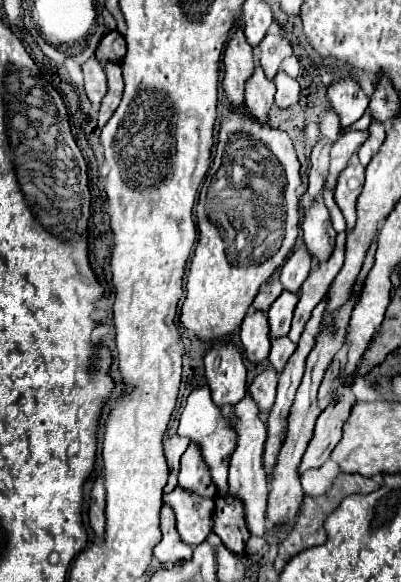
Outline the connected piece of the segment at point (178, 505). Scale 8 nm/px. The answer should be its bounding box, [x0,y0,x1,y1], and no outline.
[163,487,213,545]

